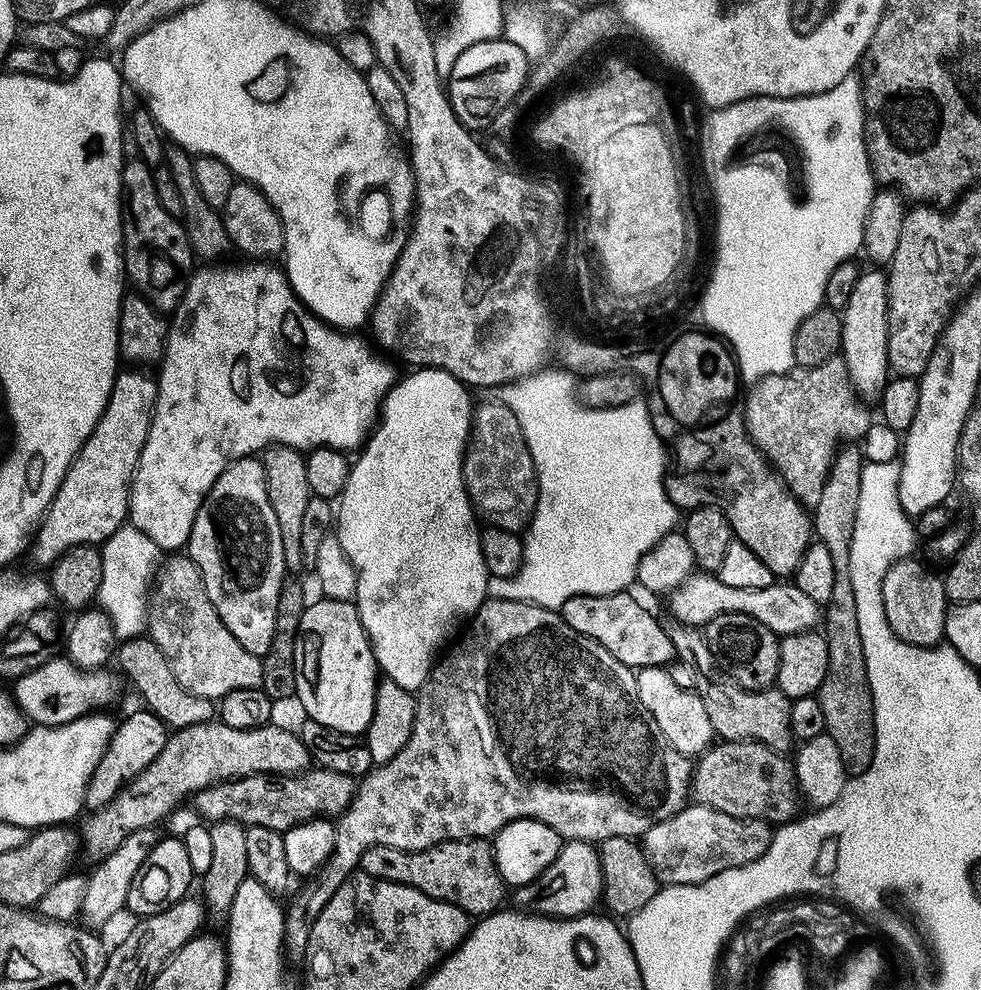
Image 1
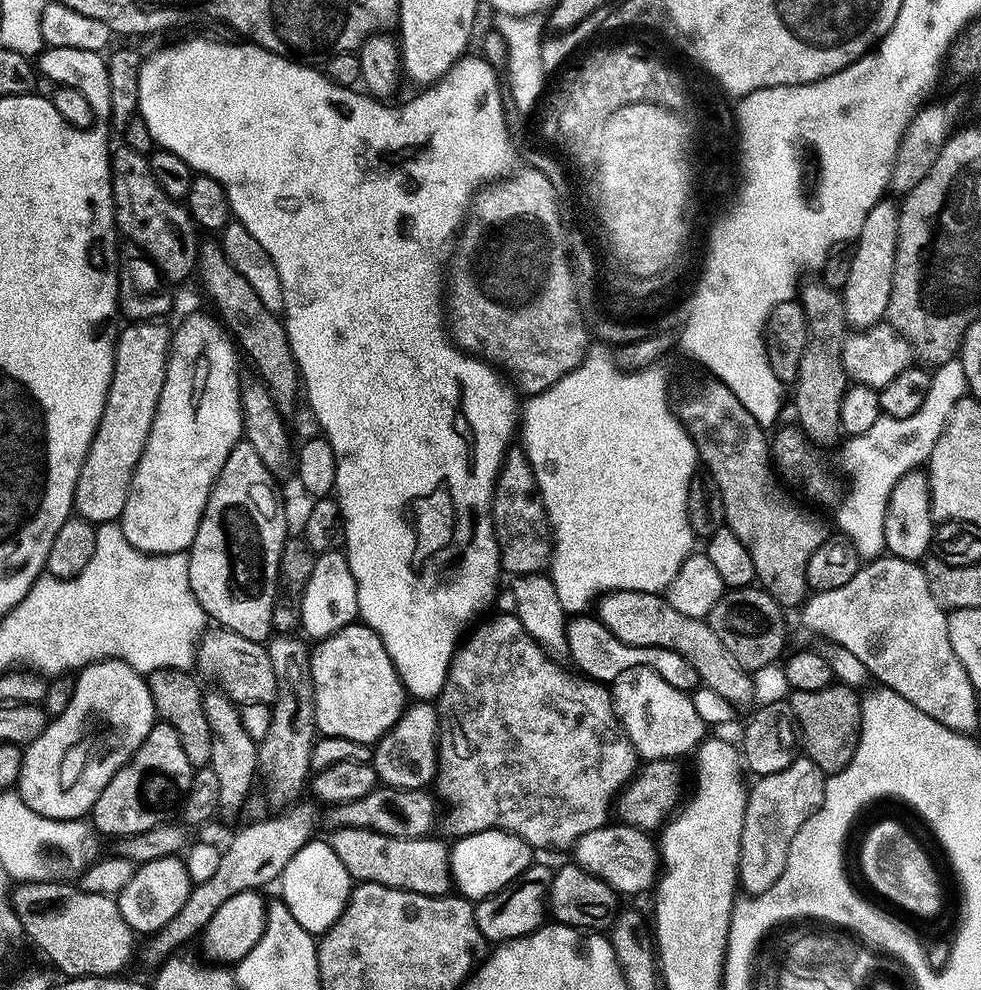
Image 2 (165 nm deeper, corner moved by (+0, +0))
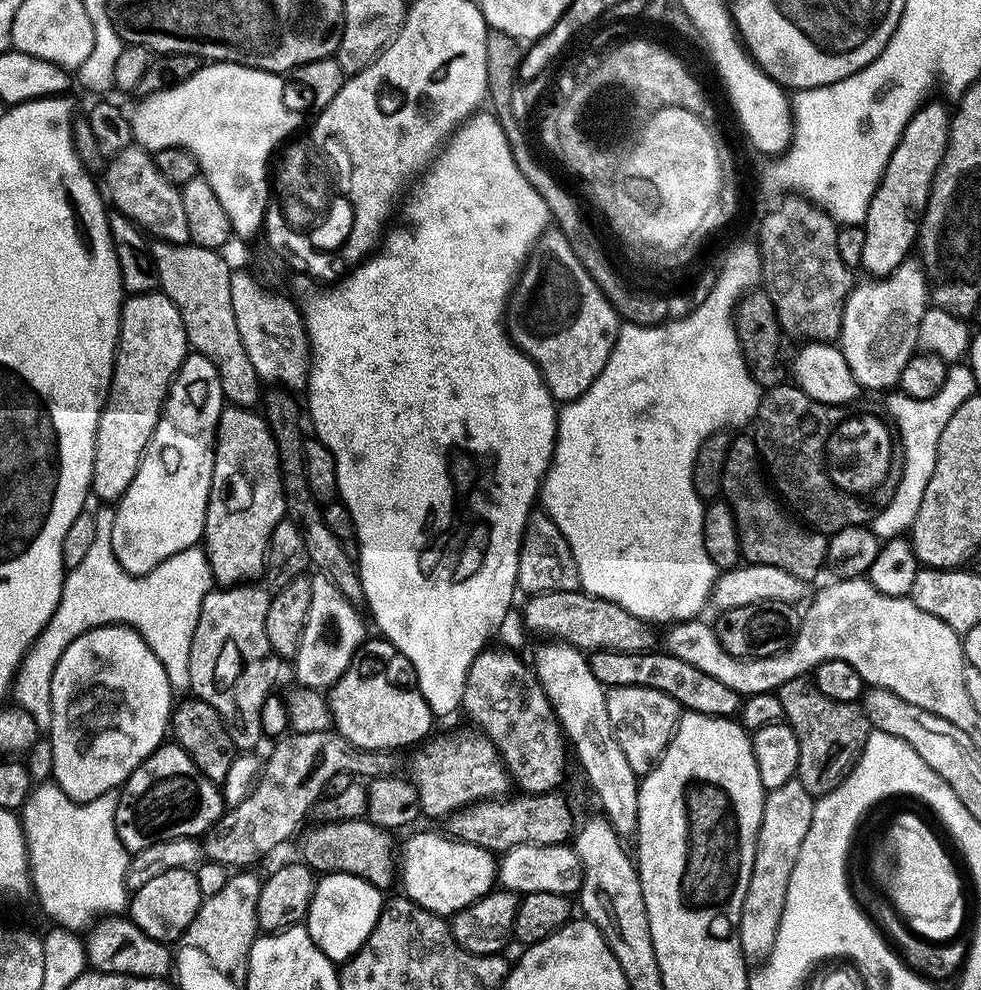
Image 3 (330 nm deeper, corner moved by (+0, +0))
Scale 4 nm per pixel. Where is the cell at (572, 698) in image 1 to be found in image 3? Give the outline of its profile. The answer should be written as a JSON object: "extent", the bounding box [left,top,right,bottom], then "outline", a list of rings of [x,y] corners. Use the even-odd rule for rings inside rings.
{"extent":[462,646,566,794],"outline":[[[493,646],[485,647],[483,652],[479,652],[474,658],[474,662],[470,666],[470,670],[466,674],[466,686],[464,687],[464,702],[462,705],[462,712],[465,712],[474,723],[477,724],[479,731],[487,736],[497,751],[500,753],[501,759],[511,776],[511,783],[524,794],[539,794],[541,792],[550,792],[559,789],[560,783],[564,780],[564,748],[566,752],[566,740],[562,735],[561,729],[558,727],[558,721],[553,713],[552,706],[548,702],[548,695],[540,689],[540,682],[536,679],[533,669],[528,668],[515,656],[512,652],[507,652],[504,648],[492,648]]]}

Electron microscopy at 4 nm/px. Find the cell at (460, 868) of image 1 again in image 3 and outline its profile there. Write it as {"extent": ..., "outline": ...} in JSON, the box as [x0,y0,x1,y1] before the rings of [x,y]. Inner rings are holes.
{"extent":[300,818,398,890],"outline":[[[367,818],[358,820],[330,820],[317,823],[317,828],[312,828],[304,836],[300,844],[300,852],[303,863],[312,869],[313,873],[325,874],[341,872],[342,874],[357,875],[372,883],[374,887],[381,890],[388,890],[398,876],[398,852],[392,849],[393,833],[387,828],[380,828]]]}

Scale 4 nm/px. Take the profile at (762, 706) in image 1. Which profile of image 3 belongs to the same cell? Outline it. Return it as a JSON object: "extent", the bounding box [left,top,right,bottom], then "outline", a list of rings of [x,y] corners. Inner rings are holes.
{"extent":[524,591,652,654],"outline":[[[586,591],[574,592],[550,592],[529,595],[524,601],[524,624],[532,632],[545,632],[545,637],[555,638],[557,641],[579,648],[585,654],[596,652],[644,652],[651,649],[652,632],[649,621],[639,620],[634,614],[622,610],[609,600],[603,600],[597,596],[591,596]]]}

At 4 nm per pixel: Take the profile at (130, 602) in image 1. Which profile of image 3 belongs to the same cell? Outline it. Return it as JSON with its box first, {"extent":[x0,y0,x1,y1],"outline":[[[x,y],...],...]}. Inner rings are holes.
{"extent":[10,506,214,730],"outline":[[[100,506],[100,509],[95,509],[94,515],[96,517],[94,543],[90,545],[90,551],[86,554],[86,558],[82,558],[82,562],[78,562],[78,566],[67,569],[58,606],[54,610],[54,614],[50,618],[50,622],[46,622],[46,626],[40,631],[36,641],[29,646],[28,652],[24,656],[24,661],[20,663],[20,668],[16,671],[12,687],[10,689],[11,699],[16,699],[13,700],[15,707],[26,710],[26,714],[30,714],[30,718],[34,718],[34,722],[41,730],[51,729],[52,726],[52,695],[50,694],[50,682],[52,681],[52,675],[54,674],[54,666],[58,666],[58,658],[62,658],[62,654],[66,650],[66,646],[70,646],[70,642],[74,642],[74,638],[78,638],[82,634],[86,634],[92,628],[102,628],[106,624],[123,624],[126,628],[134,629],[134,631],[136,631],[136,633],[144,639],[146,646],[150,646],[150,650],[154,650],[154,654],[158,654],[158,662],[162,662],[162,666],[166,670],[166,678],[170,682],[173,693],[184,694],[192,687],[192,683],[190,682],[190,642],[192,641],[192,635],[194,634],[194,626],[198,626],[198,614],[202,610],[202,602],[206,598],[206,594],[211,592],[214,587],[212,567],[208,561],[208,555],[205,554],[203,547],[197,546],[195,548],[187,548],[178,554],[174,554],[170,558],[166,558],[166,562],[162,562],[157,568],[150,570],[144,576],[131,576],[129,572],[122,570],[122,566],[114,558],[114,546],[112,545],[113,509],[108,506]]]}

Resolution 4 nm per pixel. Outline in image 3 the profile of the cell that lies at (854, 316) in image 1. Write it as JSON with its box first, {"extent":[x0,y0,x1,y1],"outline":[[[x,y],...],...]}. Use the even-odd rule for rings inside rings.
{"extent":[861,103,952,278],"outline":[[[925,103],[912,116],[890,162],[864,219],[866,242],[862,246],[861,265],[872,278],[888,276],[903,260],[909,259],[908,252],[917,247],[920,235],[920,219],[930,198],[930,190],[942,160],[948,149],[952,129],[952,116],[940,104]]]}

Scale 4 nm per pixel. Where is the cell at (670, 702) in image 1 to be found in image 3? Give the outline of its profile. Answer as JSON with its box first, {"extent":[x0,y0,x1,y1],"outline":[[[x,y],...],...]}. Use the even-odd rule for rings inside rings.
{"extent":[606,685,682,774],"outline":[[[618,685],[609,687],[606,691],[606,714],[610,716],[614,738],[618,740],[622,754],[626,754],[626,762],[630,762],[630,770],[643,774],[659,762],[661,754],[672,740],[676,733],[676,723],[682,715],[682,707],[670,694],[663,693],[662,690],[652,689],[646,685]]]}

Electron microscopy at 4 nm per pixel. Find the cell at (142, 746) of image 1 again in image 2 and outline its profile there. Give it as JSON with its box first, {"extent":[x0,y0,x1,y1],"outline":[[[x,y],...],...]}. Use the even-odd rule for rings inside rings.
{"extent":[90,722,194,838],"outline":[[[157,722],[138,750],[110,778],[106,790],[98,794],[90,813],[90,824],[101,837],[123,838],[154,830],[154,826],[167,824],[181,811],[181,801],[192,791],[194,769],[178,742],[174,726]]]}

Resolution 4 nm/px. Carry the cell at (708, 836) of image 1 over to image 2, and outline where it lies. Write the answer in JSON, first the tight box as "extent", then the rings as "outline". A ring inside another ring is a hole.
{"extent":[574,822,662,896],"outline":[[[609,822],[584,834],[574,846],[575,863],[585,872],[604,880],[618,894],[632,896],[653,887],[662,868],[658,844],[649,833],[623,822]]]}

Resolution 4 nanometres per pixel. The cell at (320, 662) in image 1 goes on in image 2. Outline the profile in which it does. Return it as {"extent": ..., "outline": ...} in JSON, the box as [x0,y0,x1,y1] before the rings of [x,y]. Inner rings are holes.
{"extent":[311,622,406,745],"outline":[[[353,622],[319,641],[311,653],[317,733],[375,745],[406,707],[404,684],[380,635],[363,622]]]}

